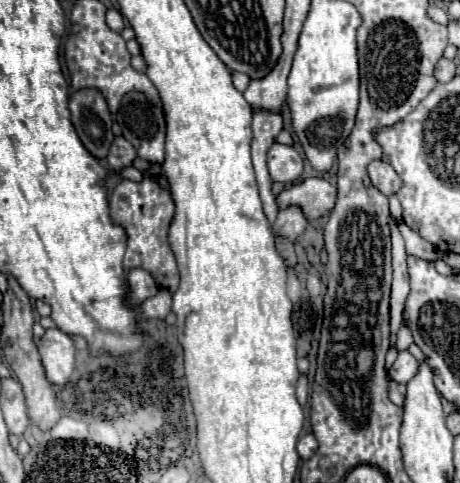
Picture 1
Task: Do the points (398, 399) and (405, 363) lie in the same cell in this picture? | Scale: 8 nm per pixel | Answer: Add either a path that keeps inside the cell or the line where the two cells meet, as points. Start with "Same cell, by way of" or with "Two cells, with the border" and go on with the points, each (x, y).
Two cells, with the border (389, 381), (394, 381), (398, 382), (398, 384), (405, 385)

